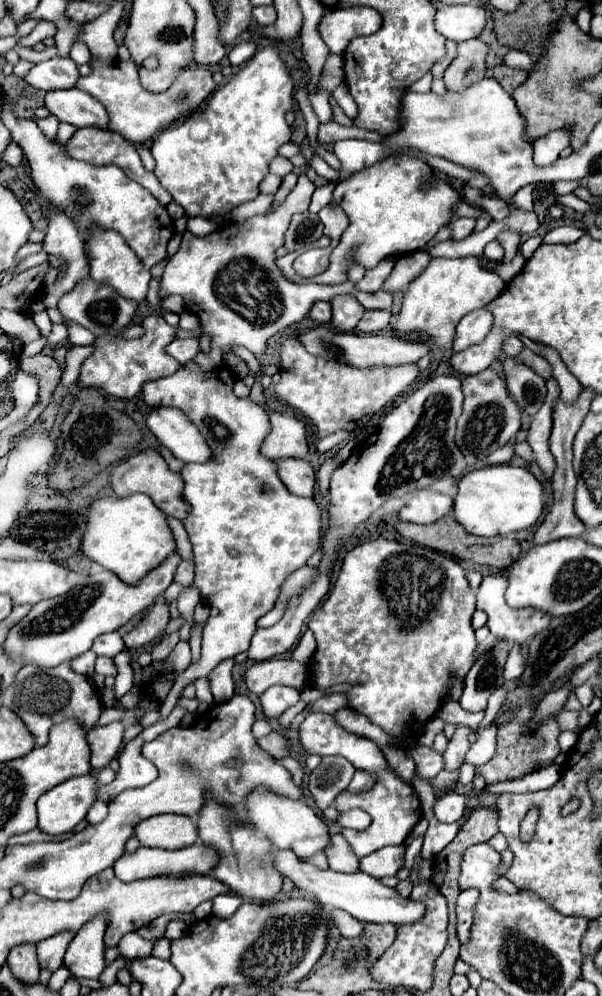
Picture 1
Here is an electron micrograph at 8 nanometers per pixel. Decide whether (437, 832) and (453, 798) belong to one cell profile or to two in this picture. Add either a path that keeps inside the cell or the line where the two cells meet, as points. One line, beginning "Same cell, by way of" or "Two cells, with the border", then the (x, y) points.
Two cells, with the border (434, 818), (436, 818), (440, 823), (446, 824), (458, 821), (463, 817)

